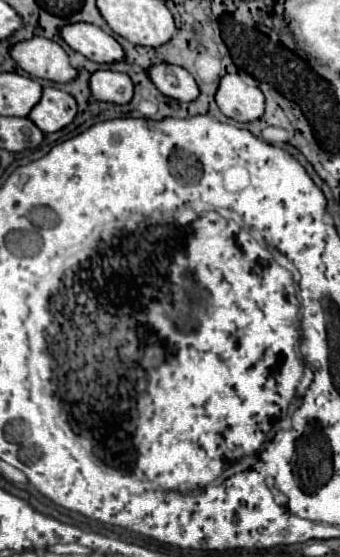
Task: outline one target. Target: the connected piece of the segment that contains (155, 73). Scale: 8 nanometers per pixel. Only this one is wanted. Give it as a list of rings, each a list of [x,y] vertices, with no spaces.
[[[158,63],[158,65],[148,67],[146,73],[150,81],[156,85],[156,89],[164,93],[166,97],[172,97],[178,101],[194,101],[200,93],[194,77],[184,67]]]

